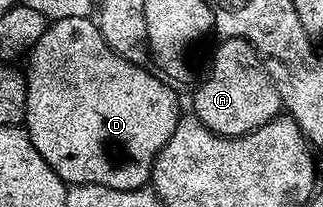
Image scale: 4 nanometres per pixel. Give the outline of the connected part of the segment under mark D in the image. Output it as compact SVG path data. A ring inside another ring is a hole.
M91 16L79 17L78 19L58 19L51 22L47 31L34 43L34 47L27 54L28 69L26 68L26 115L24 116L23 128L28 138L34 143L38 155L50 163L50 167L64 180L65 185L101 185L118 191L130 191L131 189L145 188L152 179L152 164L157 155L166 147L170 135L174 135L174 127L180 121L181 114L176 102L177 90L167 85L162 79L158 79L148 69L138 67L130 63L122 55L118 55L104 42L104 36L100 34L97 22Z

